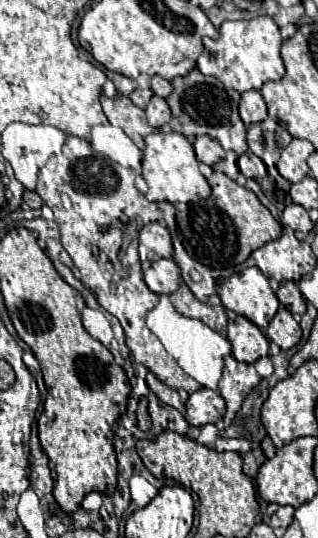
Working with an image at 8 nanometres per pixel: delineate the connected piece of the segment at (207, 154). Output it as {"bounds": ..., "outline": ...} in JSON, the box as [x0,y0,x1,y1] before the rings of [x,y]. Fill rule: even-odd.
{"bounds":[194,136,226,166],"outline":[[[198,136],[196,142],[194,142],[194,150],[196,150],[196,156],[200,162],[212,166],[216,164],[218,160],[222,160],[226,156],[224,148],[210,136]]]}

